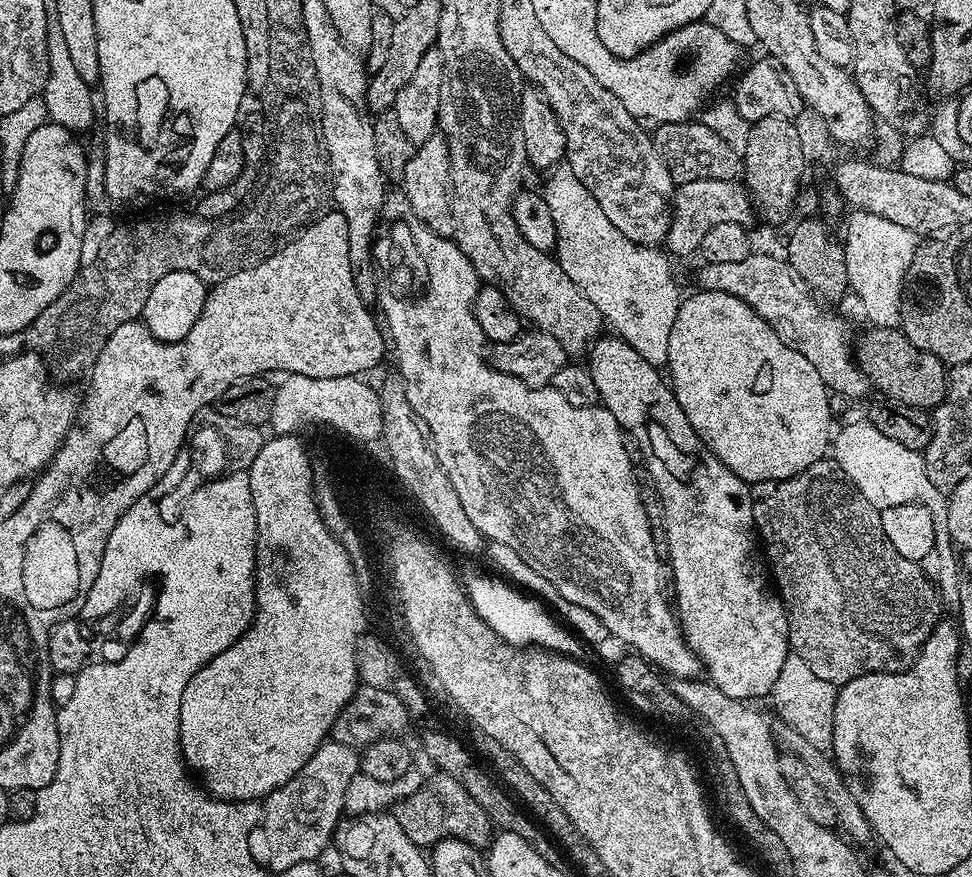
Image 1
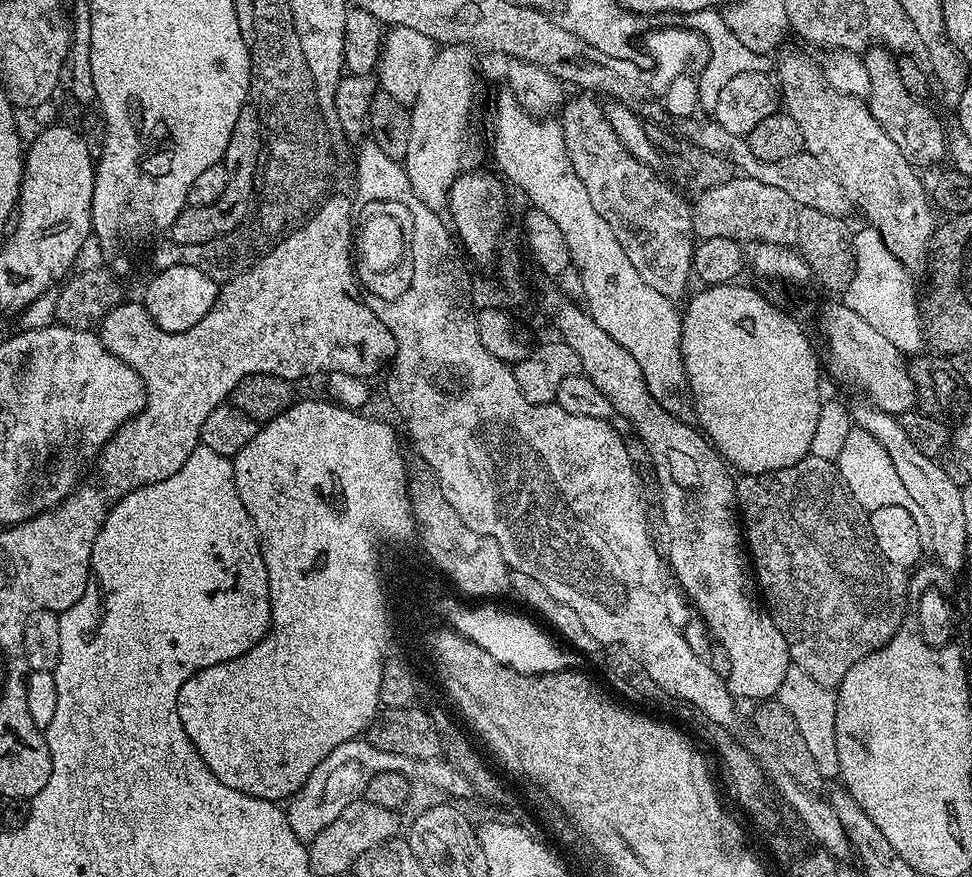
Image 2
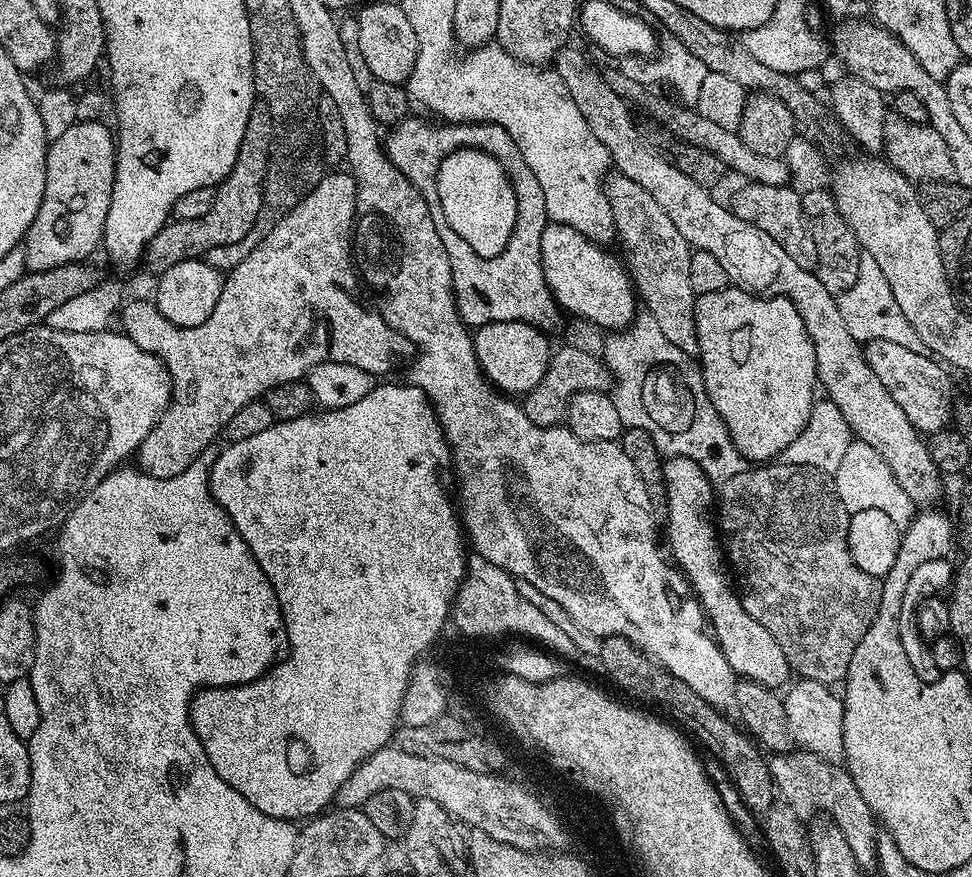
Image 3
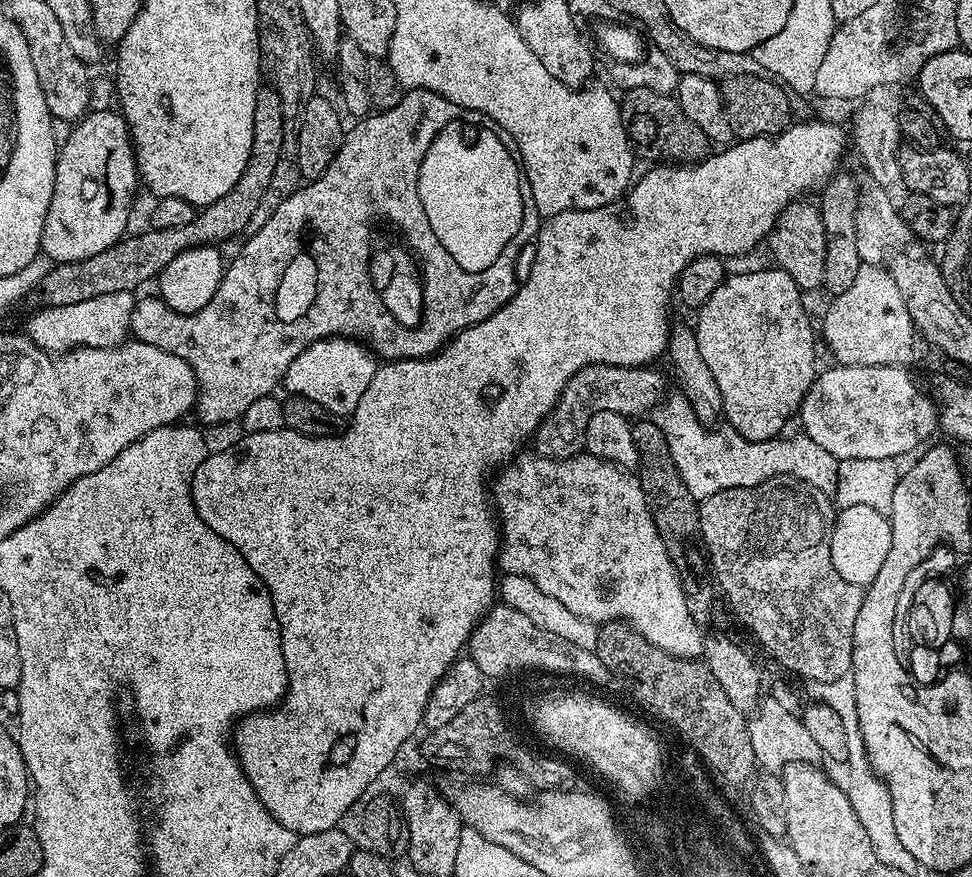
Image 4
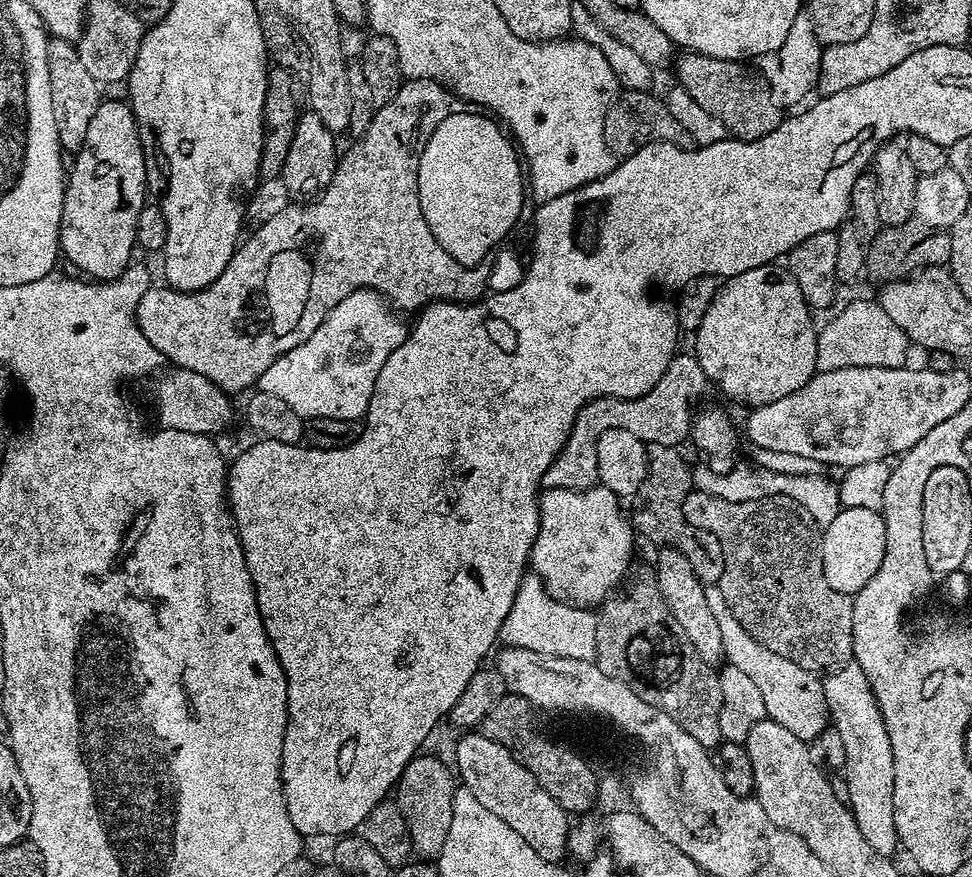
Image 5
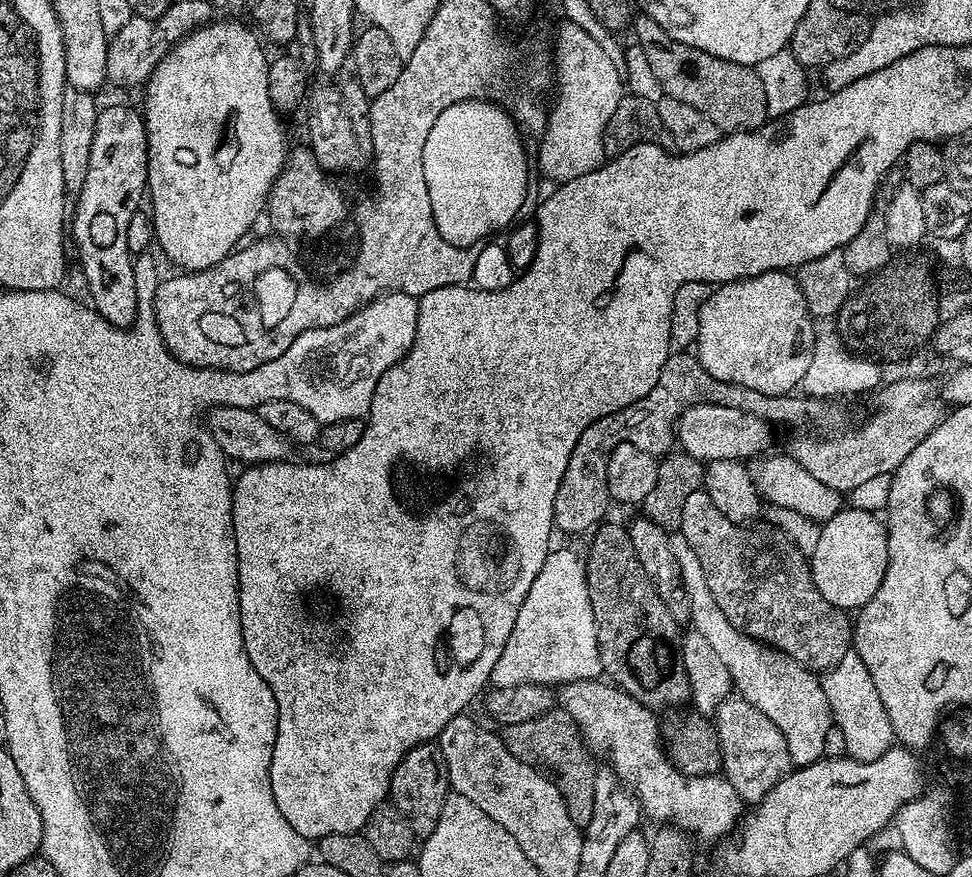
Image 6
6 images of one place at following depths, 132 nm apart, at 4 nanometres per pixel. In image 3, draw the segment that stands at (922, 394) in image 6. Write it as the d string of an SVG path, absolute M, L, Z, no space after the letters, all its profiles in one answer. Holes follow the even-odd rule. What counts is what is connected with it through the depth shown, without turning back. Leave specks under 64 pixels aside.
M560 348L551 353L546 374L542 374L542 382L534 386L534 390L526 393L522 407L526 418L534 422L534 426L554 428L565 423L568 407L579 392L608 392L613 387L612 372L605 366L603 359L584 348Z

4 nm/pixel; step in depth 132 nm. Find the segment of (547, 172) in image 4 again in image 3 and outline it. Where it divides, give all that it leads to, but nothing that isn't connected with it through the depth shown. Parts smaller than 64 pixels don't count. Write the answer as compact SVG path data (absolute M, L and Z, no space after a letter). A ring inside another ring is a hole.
M499 46L473 48L464 60L472 64L472 72L468 72L468 117L463 123L502 126L542 186L547 219L574 226L595 244L611 245L617 234L604 186L613 162L606 146L586 126L582 110L574 106L560 75L522 62ZM544 156L556 156L556 160L544 160Z

